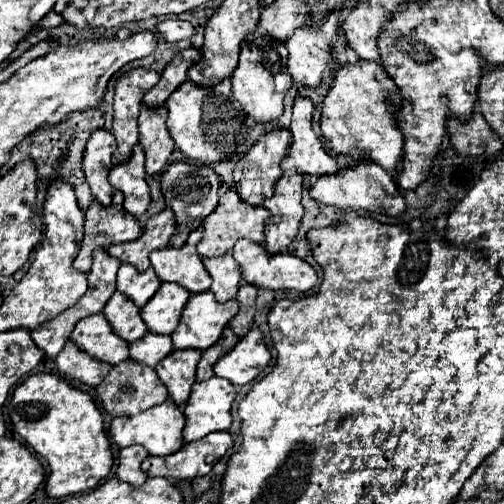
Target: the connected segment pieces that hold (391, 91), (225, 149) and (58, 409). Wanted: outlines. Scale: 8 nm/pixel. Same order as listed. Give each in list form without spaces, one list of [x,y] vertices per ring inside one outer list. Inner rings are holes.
[[[357,60],[355,64],[337,64],[333,68],[333,82],[323,98],[321,110],[321,132],[331,142],[337,154],[345,154],[357,160],[373,160],[387,172],[401,168],[403,158],[403,138],[395,126],[395,114],[399,108],[399,94],[389,80],[385,68],[377,62]],[[391,98],[393,106],[387,106],[385,100]]]
[[[225,78],[221,84],[203,88],[185,80],[169,98],[167,98],[167,128],[177,144],[177,148],[187,156],[203,164],[211,164],[217,160],[227,160],[231,156],[241,158],[247,148],[253,144],[249,142],[249,126],[247,114],[243,108],[233,100],[231,92],[231,78]]]
[[[41,372],[29,376],[15,388],[7,408],[15,430],[39,456],[47,460],[51,468],[45,486],[51,498],[91,490],[111,472],[113,452],[105,434],[103,414],[87,392],[71,386],[55,374]]]

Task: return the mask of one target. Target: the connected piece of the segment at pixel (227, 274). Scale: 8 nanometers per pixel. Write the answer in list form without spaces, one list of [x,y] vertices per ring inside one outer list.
[[[225,254],[221,258],[205,258],[203,264],[213,278],[211,292],[215,294],[215,298],[219,302],[227,302],[227,300],[235,298],[235,294],[243,282],[241,270],[239,270],[239,264],[235,262],[235,258],[231,254]]]

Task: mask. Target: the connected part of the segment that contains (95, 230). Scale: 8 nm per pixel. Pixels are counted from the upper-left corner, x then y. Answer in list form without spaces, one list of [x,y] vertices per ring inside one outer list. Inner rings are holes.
[[[93,200],[87,210],[85,230],[87,232],[81,242],[79,254],[73,260],[73,266],[83,272],[91,270],[91,252],[97,246],[105,248],[109,244],[131,242],[141,236],[141,224],[137,218],[133,218],[125,210],[119,210],[115,204],[101,206],[97,204],[97,200]]]

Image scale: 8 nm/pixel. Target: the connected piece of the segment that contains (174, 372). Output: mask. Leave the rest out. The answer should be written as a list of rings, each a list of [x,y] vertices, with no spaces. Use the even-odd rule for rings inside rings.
[[[185,348],[185,350],[173,350],[161,364],[155,366],[161,382],[169,390],[169,398],[183,406],[189,400],[191,386],[195,384],[195,370],[197,362],[201,358],[201,352],[197,348]]]

